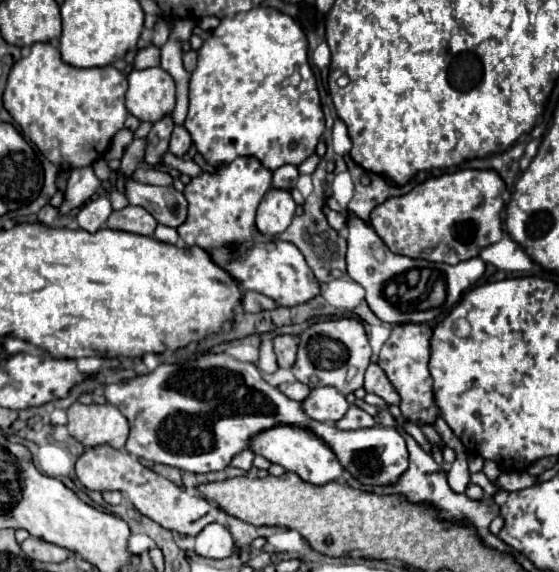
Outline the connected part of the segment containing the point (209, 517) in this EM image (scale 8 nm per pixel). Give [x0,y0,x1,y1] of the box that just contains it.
[76,446,220,536]

